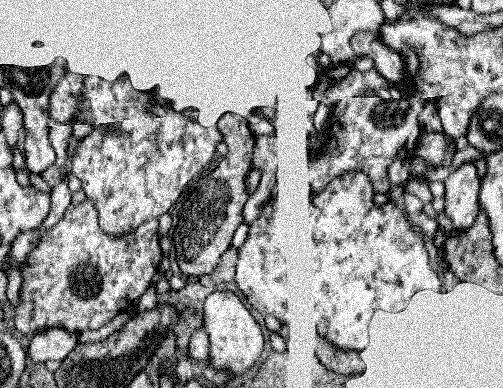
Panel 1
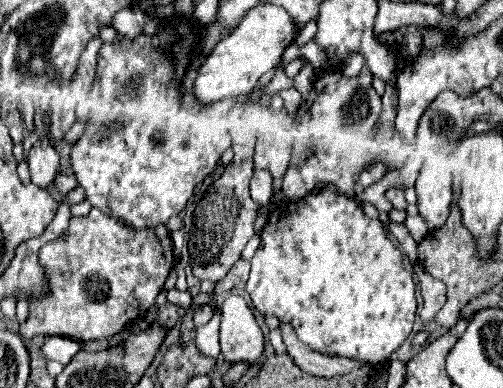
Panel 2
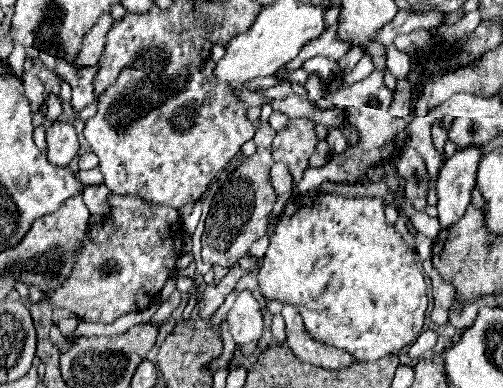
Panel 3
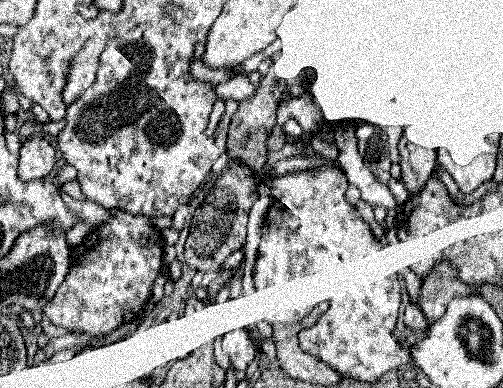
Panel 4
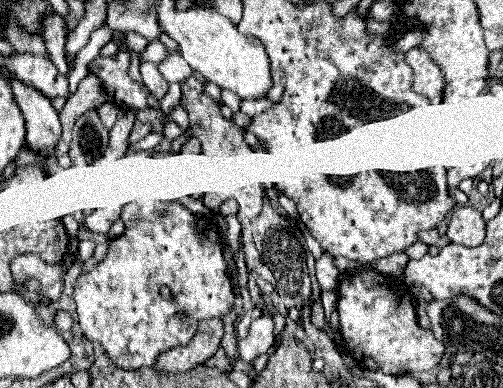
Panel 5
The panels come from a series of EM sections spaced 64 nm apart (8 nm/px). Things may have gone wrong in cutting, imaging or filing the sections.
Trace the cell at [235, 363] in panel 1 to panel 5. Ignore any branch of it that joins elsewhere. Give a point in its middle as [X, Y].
[259, 338]

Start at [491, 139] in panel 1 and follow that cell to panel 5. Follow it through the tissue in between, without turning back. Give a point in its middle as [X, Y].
[33, 71]

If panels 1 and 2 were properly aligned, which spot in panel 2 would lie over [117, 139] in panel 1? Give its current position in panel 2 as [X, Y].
[121, 142]

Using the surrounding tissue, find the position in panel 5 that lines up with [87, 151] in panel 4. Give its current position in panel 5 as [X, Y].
[415, 210]

